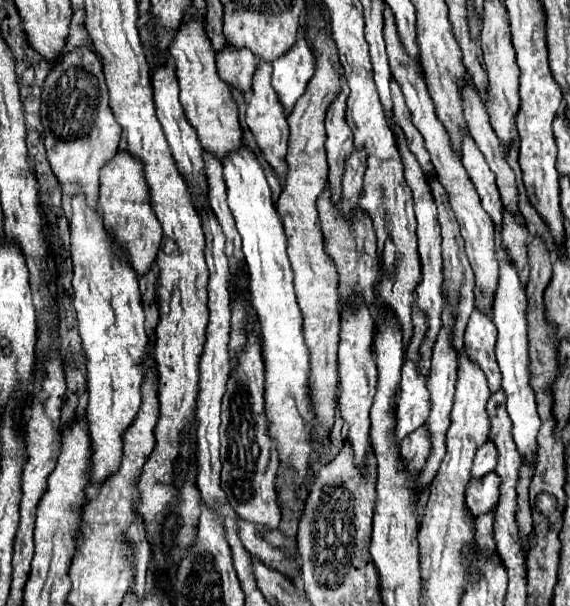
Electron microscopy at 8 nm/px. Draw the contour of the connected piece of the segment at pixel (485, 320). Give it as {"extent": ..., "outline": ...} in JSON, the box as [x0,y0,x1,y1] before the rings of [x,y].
{"extent":[464,309,500,393],"outline":[[[478,309],[472,311],[472,317],[468,321],[464,343],[468,347],[468,353],[474,357],[474,361],[482,367],[482,371],[488,377],[490,393],[496,393],[500,389],[500,369],[494,357],[494,343],[496,343],[496,327],[488,315],[482,315]]]}

